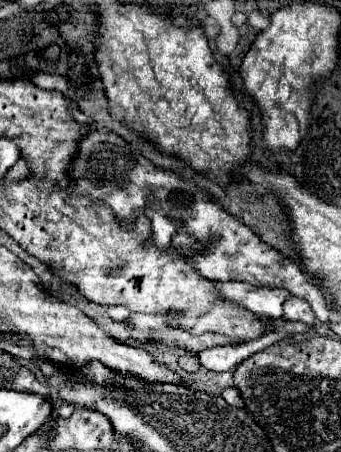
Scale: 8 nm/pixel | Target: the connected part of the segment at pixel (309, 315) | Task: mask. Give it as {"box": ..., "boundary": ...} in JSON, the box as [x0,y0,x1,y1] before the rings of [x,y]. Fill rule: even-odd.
{"box":[283,297,315,325],"boundary":[[[299,297],[287,299],[283,305],[283,311],[285,311],[283,317],[289,321],[303,321],[307,325],[315,323],[315,315],[311,311],[311,305],[305,299],[299,299]]]}

